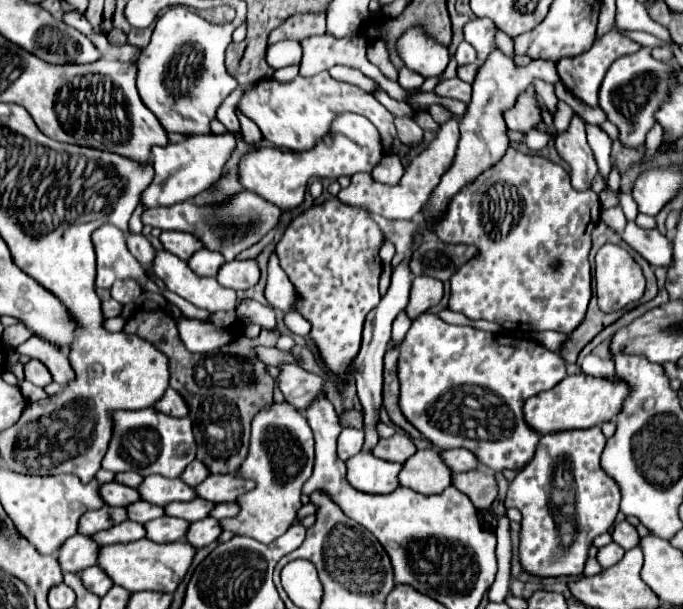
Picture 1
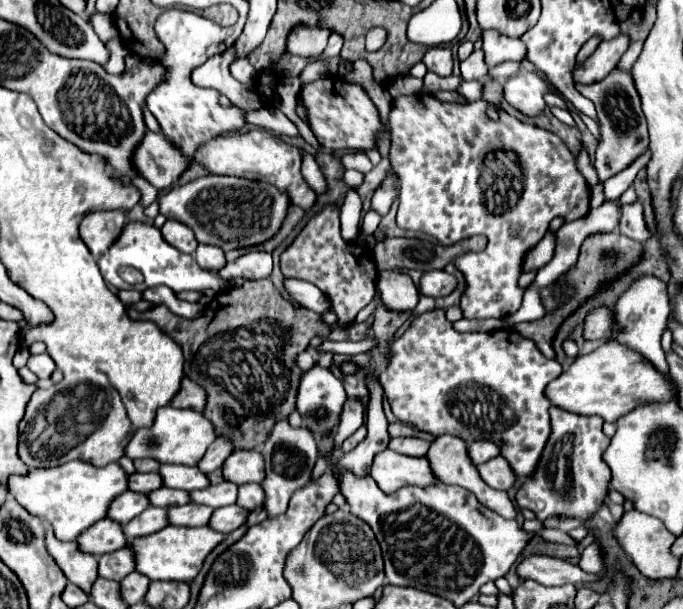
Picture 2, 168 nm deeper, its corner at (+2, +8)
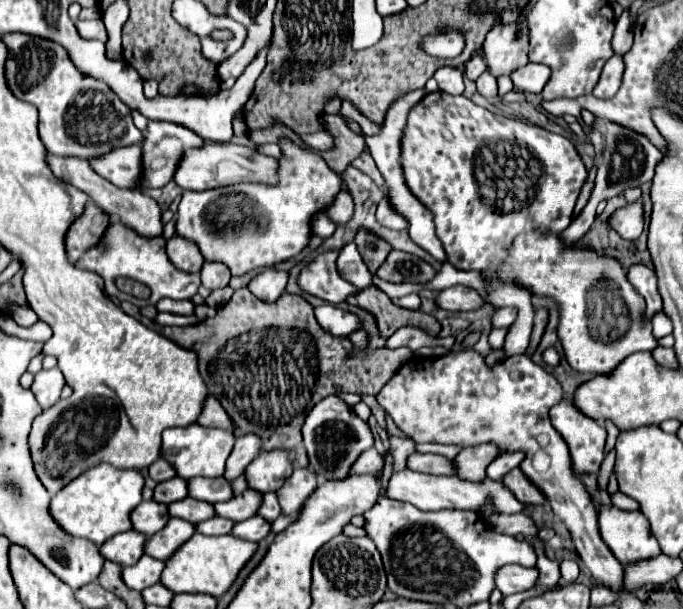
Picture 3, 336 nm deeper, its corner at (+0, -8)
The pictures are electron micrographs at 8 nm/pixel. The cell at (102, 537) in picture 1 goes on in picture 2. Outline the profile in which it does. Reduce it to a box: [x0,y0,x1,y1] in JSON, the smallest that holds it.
[124,506,168,538]

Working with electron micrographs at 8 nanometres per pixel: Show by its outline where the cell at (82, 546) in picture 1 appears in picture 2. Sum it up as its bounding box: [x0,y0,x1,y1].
[76,518,126,556]

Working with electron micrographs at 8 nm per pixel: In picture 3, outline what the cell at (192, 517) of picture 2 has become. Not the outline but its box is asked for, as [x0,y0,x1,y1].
[196,518,234,536]

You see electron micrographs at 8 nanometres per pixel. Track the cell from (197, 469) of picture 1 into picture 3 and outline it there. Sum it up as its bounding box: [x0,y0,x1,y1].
[224,432,262,480]

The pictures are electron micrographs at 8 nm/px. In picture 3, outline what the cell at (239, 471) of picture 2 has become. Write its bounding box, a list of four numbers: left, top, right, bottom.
[246,450,294,492]

